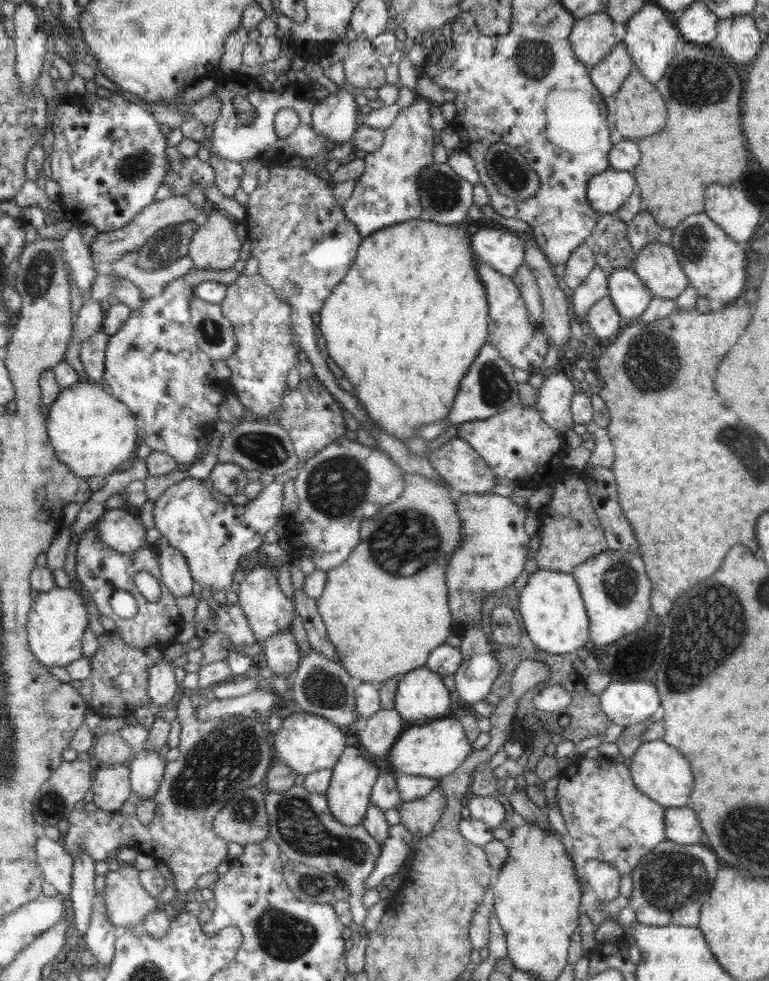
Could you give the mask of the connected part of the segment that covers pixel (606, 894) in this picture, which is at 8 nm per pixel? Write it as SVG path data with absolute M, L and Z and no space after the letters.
M600 860L581 861L580 874L582 879L592 886L592 890L600 901L608 902L620 895L622 874L607 862Z

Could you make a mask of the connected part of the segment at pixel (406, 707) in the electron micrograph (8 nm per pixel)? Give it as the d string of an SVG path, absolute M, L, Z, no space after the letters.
M427 667L410 670L398 681L395 709L410 724L436 720L456 705L442 683L443 677Z

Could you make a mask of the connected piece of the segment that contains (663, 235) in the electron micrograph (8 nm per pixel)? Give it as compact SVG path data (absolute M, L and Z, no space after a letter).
M642 210L627 223L627 239L630 241L636 256L644 246L653 242L669 244L673 237L673 229L661 226L647 210Z

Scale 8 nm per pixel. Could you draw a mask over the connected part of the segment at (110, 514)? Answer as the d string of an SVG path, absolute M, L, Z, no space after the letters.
M127 506L105 510L97 522L97 531L100 540L110 549L122 554L133 553L147 541L146 527L138 515Z

